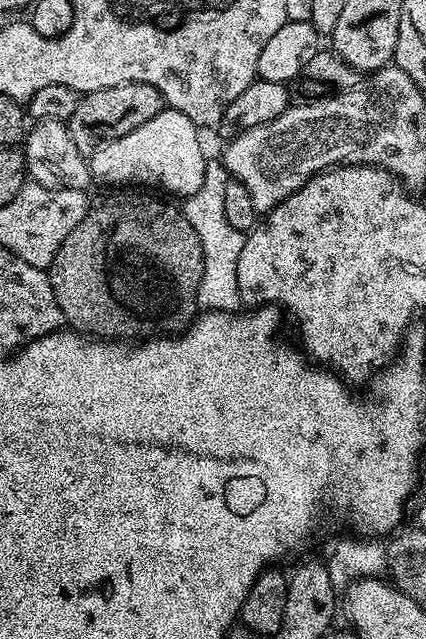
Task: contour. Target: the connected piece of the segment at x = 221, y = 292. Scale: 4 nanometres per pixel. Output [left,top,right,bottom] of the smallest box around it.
[183,161,245,312]

